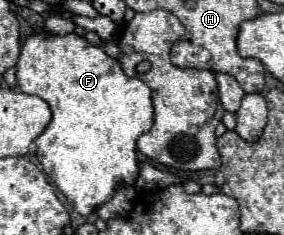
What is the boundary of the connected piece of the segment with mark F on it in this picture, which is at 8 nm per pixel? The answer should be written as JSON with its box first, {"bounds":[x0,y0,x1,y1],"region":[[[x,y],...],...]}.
{"bounds":[16,31,154,215],"region":[[[48,31],[32,33],[26,37],[16,63],[16,79],[22,93],[42,97],[52,109],[48,127],[34,141],[36,159],[40,161],[42,171],[66,195],[76,213],[88,215],[104,201],[110,201],[116,187],[134,185],[138,175],[136,139],[152,127],[154,119],[152,91],[144,81],[128,77],[116,59],[108,57],[102,47],[88,43],[84,37],[76,33],[52,35]]]}

